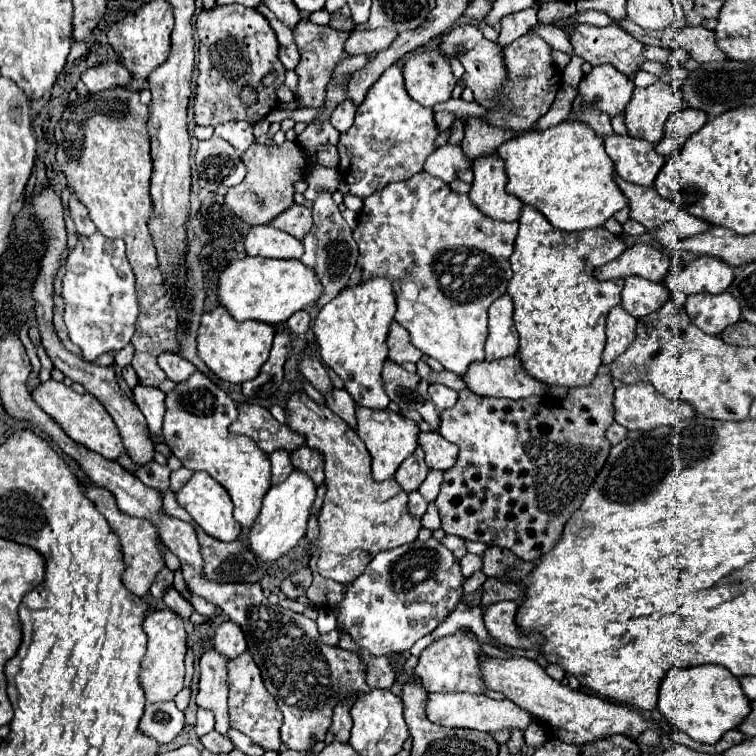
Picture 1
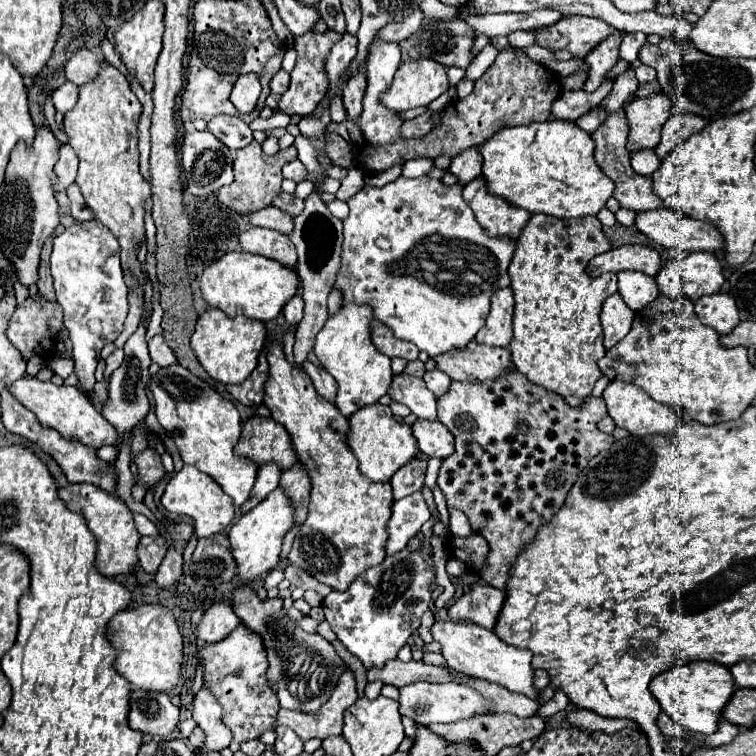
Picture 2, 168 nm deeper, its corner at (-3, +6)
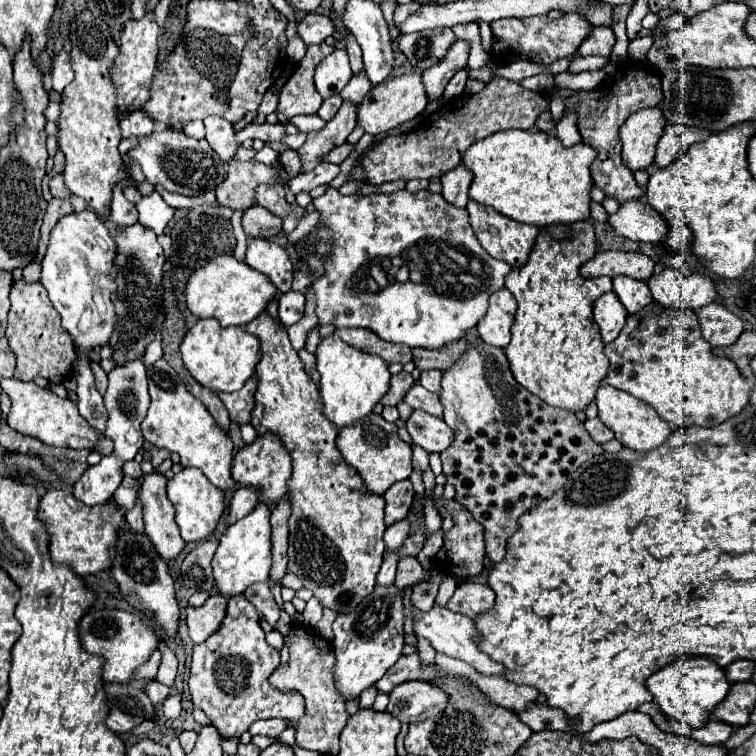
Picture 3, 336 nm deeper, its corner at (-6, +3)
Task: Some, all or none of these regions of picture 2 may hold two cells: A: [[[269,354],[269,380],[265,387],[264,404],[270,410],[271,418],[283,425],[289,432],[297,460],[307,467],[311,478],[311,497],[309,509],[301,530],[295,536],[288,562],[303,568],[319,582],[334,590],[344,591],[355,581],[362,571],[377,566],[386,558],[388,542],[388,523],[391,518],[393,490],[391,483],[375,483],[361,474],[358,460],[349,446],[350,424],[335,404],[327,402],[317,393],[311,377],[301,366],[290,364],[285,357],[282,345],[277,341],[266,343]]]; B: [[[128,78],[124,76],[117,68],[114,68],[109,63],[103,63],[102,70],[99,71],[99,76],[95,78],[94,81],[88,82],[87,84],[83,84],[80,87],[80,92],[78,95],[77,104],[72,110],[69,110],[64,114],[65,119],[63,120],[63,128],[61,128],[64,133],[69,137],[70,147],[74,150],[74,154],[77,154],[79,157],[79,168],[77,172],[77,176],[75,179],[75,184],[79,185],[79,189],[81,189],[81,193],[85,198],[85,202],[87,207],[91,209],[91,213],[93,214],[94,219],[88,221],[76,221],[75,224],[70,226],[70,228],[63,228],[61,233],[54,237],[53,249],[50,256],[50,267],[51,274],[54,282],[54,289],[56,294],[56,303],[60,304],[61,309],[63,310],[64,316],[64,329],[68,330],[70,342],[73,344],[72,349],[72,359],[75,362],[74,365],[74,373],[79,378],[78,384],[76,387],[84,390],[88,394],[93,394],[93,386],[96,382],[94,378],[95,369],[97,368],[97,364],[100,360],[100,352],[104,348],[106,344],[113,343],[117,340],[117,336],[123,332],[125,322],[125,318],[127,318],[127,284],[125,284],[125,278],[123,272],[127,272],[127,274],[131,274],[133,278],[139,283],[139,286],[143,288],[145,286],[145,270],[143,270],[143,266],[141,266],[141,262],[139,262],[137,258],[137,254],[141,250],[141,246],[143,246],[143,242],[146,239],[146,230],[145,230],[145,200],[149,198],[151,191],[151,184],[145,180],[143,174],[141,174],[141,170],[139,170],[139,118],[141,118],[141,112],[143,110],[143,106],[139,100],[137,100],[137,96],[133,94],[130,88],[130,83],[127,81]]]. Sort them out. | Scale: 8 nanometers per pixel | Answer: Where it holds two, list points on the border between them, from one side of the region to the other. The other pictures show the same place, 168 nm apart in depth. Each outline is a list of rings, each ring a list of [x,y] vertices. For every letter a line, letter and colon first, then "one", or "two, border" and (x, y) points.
A: one
B: two, border (94, 219), (100, 221), (116, 237), (120, 247), (119, 259), (124, 270)

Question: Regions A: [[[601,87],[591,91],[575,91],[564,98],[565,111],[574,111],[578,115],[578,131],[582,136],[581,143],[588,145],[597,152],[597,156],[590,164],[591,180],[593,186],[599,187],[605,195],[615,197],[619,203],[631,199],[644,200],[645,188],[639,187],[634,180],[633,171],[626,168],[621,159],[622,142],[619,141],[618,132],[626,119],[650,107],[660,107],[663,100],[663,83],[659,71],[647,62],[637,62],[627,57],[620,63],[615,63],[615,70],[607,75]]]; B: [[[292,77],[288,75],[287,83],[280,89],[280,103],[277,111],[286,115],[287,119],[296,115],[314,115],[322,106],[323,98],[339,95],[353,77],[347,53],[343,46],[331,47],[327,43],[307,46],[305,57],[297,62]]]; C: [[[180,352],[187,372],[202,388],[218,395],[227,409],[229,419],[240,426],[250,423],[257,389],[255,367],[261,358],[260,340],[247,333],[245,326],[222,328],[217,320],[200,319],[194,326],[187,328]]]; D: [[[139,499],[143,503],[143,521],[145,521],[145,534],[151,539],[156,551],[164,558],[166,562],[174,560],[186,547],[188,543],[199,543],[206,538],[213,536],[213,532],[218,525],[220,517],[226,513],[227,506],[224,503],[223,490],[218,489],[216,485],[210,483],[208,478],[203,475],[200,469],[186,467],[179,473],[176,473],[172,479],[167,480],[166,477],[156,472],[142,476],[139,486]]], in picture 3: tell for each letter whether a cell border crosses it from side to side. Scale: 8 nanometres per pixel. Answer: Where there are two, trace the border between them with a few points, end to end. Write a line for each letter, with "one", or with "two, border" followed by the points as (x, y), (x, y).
A: one
B: two, border (336, 47), (315, 67), (313, 72), (312, 78), (315, 90), (323, 97)
C: two, border (254, 376), (237, 390), (231, 392), (220, 391), (217, 394)
D: two, border (167, 480), (165, 482), (165, 495), (173, 506), (174, 519), (181, 538), (187, 543)

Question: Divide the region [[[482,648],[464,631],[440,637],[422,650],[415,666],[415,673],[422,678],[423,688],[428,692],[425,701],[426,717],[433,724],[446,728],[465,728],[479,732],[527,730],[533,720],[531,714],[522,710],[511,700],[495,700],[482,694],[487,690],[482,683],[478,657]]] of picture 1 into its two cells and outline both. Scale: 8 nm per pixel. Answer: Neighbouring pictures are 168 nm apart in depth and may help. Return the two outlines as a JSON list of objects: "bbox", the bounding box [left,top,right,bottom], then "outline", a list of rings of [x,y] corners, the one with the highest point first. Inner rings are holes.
[{"bbox":[415,631,487,694],"outline":[[[464,631],[455,632],[451,636],[440,637],[430,646],[422,650],[415,666],[415,673],[422,678],[423,688],[428,693],[433,692],[464,692],[481,694],[487,690],[482,683],[478,657],[482,648]]]},{"bbox":[424,693,533,733],"outline":[[[428,693],[424,712],[433,724],[439,724],[446,728],[465,728],[487,733],[490,731],[512,731],[515,728],[527,730],[528,724],[533,720],[531,714],[516,706],[511,700],[495,700],[482,693]]]}]

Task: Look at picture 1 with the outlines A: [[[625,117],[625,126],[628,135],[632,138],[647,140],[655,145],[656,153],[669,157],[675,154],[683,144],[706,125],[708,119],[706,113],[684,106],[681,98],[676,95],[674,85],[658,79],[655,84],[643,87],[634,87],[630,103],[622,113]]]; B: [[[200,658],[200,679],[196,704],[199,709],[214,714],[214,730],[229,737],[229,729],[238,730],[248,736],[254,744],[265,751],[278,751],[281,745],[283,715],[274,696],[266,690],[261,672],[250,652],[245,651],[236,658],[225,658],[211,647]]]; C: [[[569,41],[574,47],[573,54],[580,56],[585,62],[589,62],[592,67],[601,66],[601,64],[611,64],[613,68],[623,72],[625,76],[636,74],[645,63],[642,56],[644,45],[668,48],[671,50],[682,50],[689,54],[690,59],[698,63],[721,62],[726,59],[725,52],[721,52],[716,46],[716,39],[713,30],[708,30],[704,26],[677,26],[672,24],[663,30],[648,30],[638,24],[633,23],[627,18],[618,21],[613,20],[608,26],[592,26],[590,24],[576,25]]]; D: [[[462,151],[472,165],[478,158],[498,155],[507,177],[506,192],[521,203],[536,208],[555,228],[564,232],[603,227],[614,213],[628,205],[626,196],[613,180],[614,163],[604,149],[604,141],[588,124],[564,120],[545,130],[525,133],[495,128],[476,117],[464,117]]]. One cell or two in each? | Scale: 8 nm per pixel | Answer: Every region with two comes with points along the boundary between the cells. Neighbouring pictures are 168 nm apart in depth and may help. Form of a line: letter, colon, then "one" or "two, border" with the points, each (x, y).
A: two, border (684, 106), (665, 122), (663, 135), (654, 144)
B: two, border (228, 658), (226, 663), (226, 682), (228, 688), (226, 705), (231, 728)
C: two, border (612, 23), (622, 27), (643, 45)
D: two, border (519, 135), (504, 141), (495, 150), (495, 154)

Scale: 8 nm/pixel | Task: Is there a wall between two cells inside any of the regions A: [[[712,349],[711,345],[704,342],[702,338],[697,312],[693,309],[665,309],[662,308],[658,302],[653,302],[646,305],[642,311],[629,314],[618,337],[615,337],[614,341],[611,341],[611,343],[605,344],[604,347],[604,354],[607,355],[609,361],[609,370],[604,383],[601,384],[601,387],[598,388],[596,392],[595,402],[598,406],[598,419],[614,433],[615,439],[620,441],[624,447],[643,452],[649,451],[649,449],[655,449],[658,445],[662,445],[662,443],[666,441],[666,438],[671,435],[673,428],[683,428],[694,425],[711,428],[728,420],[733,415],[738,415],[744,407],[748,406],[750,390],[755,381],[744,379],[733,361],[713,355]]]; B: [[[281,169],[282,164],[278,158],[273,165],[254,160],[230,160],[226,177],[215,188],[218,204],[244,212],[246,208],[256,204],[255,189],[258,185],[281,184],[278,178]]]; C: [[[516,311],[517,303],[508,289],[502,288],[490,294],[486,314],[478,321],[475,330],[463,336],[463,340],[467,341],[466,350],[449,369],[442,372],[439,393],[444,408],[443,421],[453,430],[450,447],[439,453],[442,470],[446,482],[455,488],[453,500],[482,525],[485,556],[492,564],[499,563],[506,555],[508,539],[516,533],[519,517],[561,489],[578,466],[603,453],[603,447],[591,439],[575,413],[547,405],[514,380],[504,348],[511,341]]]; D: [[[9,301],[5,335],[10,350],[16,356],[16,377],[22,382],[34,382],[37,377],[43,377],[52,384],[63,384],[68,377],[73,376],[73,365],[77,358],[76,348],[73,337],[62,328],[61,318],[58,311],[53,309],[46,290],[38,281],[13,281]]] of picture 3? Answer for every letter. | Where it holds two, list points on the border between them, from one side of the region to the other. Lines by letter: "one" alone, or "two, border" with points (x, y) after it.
A: two, border (604, 383), (629, 392), (648, 405), (672, 428)
B: one
C: two, border (475, 329), (476, 333), (485, 342), (500, 347), (503, 350)
D: one

